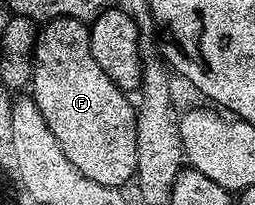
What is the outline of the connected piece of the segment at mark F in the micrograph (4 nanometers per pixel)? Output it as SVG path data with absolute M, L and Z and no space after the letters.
M52 17L37 30L34 42L32 96L36 107L40 107L40 115L44 115L44 123L48 123L64 155L68 155L72 167L76 167L80 175L92 179L92 183L118 189L129 177L131 180L137 174L136 105L126 98L129 96L123 89L116 87L116 83L112 83L108 75L104 75L104 71L100 71L100 63L92 59L90 27L87 22L71 17Z

